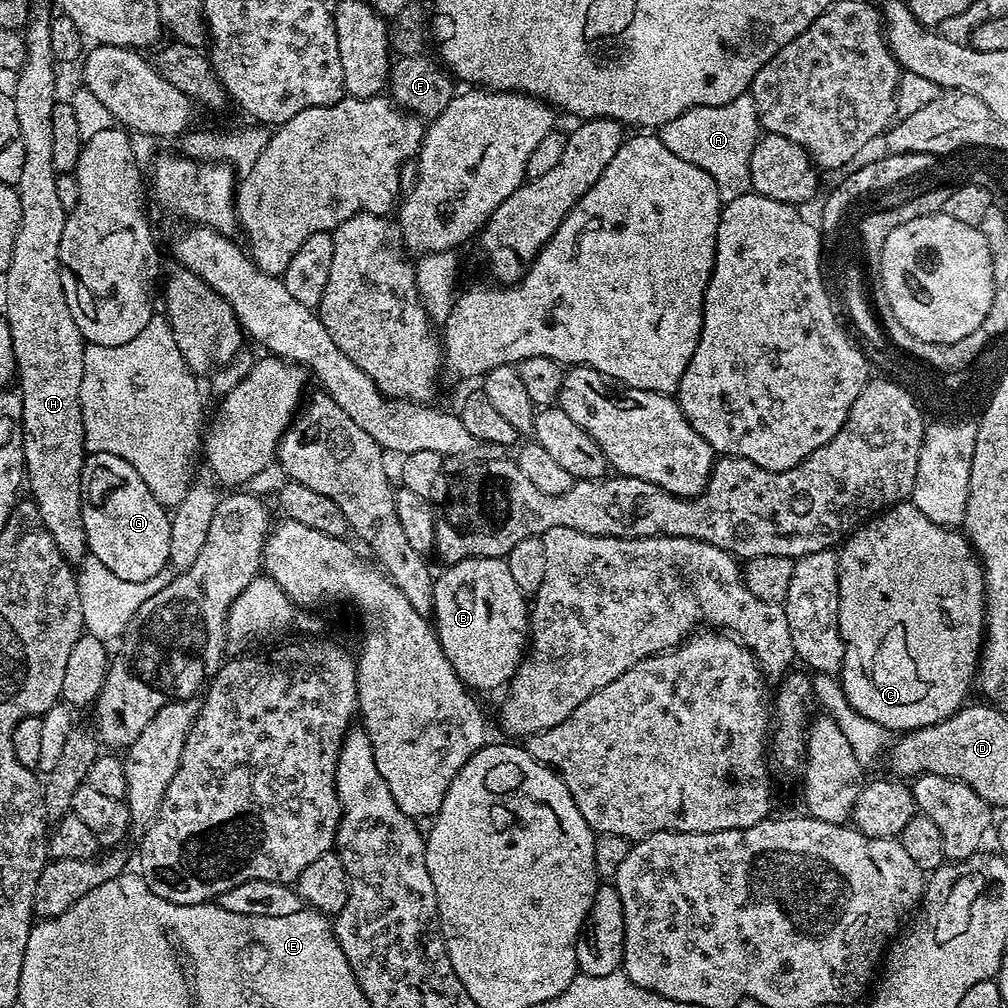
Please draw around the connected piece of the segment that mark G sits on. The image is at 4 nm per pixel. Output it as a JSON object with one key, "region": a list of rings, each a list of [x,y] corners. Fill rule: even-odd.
{"region":[[[101,452],[89,453],[84,459],[82,490],[82,526],[86,530],[88,551],[96,556],[107,570],[126,582],[144,582],[153,578],[162,569],[169,567],[170,522],[169,509],[159,504],[150,490],[124,458]]]}

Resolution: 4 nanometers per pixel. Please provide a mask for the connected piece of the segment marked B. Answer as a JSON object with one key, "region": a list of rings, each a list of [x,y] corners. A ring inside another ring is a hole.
{"region":[[[498,556],[466,558],[443,570],[445,572],[441,576],[439,573],[432,585],[431,619],[444,656],[465,688],[477,693],[491,688],[503,689],[528,646],[529,601],[510,575],[507,559]]]}

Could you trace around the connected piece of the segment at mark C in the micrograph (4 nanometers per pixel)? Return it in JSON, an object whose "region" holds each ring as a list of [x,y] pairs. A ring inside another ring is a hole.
{"region":[[[905,502],[896,504],[887,512],[873,516],[871,520],[861,524],[843,541],[838,555],[838,626],[844,643],[844,660],[840,663],[838,679],[852,709],[862,714],[862,718],[878,722],[878,726],[889,733],[903,734],[942,722],[965,707],[969,699],[968,687],[971,689],[976,679],[980,650],[984,642],[984,569],[980,567],[980,558],[973,552],[963,531],[938,526],[930,522],[930,518],[922,514],[922,510],[918,510],[911,502]]]}

